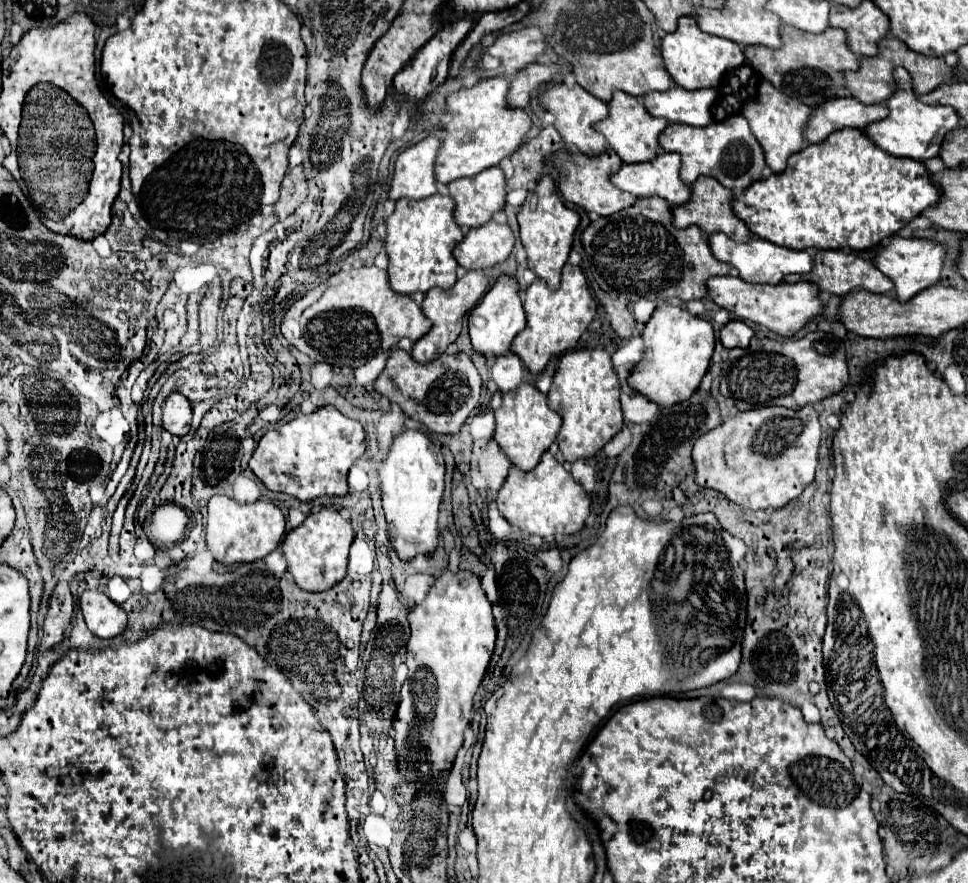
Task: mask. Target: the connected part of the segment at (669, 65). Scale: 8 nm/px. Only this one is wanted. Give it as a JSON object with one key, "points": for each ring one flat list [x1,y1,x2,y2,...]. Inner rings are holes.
{"points":[[679,17,677,29,661,39,661,57,671,79,679,87,691,91,703,87,717,87,727,69,739,67,745,61,743,49,737,43,709,33,701,33,693,17]]}

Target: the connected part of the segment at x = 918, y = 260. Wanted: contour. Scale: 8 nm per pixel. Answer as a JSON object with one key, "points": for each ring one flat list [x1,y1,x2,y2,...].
{"points":[[893,237,887,245,883,245,877,255,873,257,873,265,887,275,893,281,893,297,901,303,907,303,911,297,915,297,919,291,931,287,941,277,945,247,933,241,925,239,905,239,905,237]]}

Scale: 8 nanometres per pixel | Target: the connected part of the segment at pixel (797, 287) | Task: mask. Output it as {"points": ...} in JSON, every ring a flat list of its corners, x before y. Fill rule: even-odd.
{"points":[[711,277,707,283,707,293,711,301,731,313,735,313,743,321,753,321,757,325,775,331,777,335,791,337,811,319,819,317,823,311,823,303,819,297,819,289,799,281,799,283,777,283,777,285,749,285,739,277]]}

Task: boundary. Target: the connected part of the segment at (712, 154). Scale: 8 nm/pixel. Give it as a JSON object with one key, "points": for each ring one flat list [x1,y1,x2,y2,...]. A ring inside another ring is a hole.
{"points":[[743,115,729,117,721,123,709,123,707,127,691,127,681,123,671,123,661,131,659,147,663,151,673,151,681,155,681,181,693,183,699,175,717,179,723,187,731,191,743,191,747,185,763,177,765,155,759,141,753,137,749,123]]}

